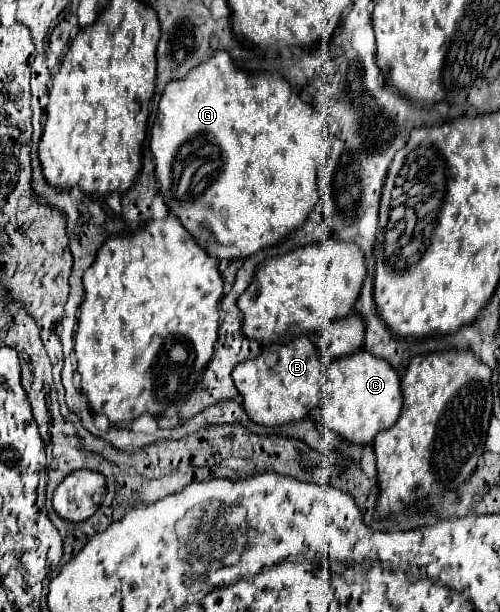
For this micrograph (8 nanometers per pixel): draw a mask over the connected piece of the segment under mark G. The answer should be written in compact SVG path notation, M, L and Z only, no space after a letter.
M216 51L206 63L202 63L200 67L190 71L184 79L172 81L164 89L162 99L160 99L160 109L156 115L156 123L152 127L150 147L152 147L152 153L156 157L158 193L164 197L164 203L166 203L170 215L178 217L182 221L182 225L190 231L190 235L194 235L194 239L198 239L198 243L202 243L206 237L206 241L210 241L210 243L206 243L204 247L210 255L214 255L216 259L234 261L234 259L250 257L260 249L276 245L276 241L280 237L288 235L290 231L294 231L296 227L300 227L306 221L308 213L312 211L314 203L318 201L318 175L316 175L316 171L328 159L330 129L326 127L326 119L322 117L322 113L317 111L314 105L304 103L298 95L294 95L294 91L286 79L282 79L280 75L270 75L270 73L260 73L260 75L244 73L232 63L232 59L226 51Z

